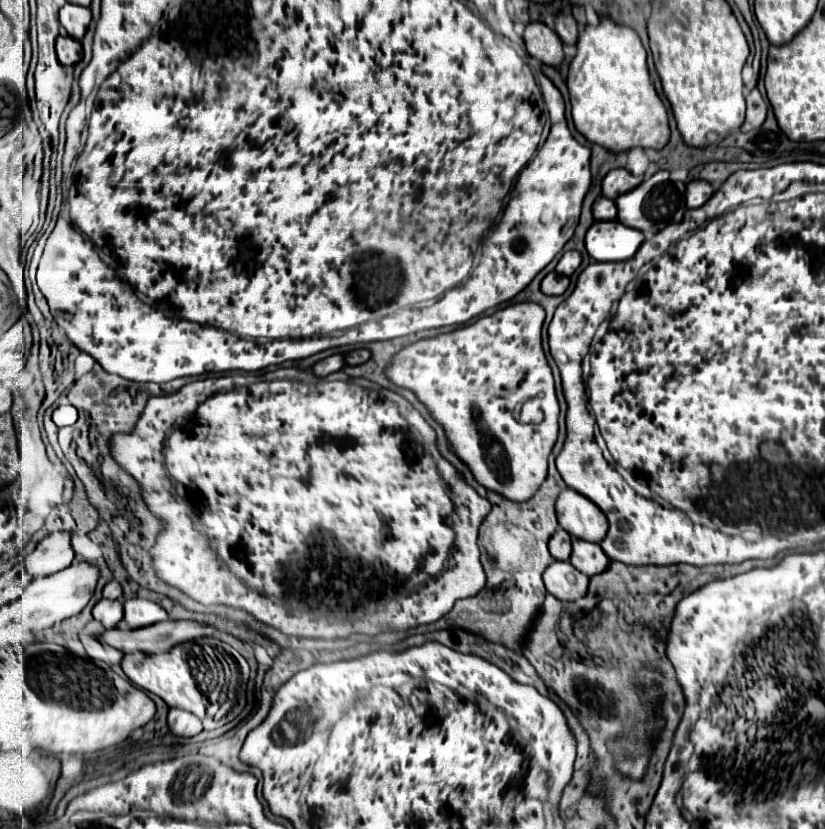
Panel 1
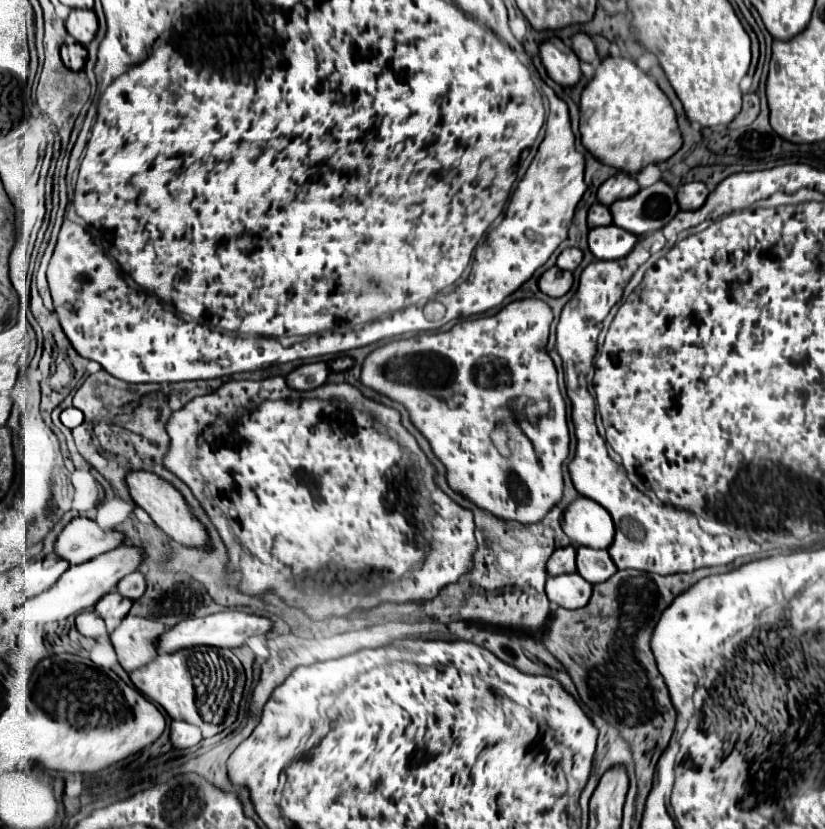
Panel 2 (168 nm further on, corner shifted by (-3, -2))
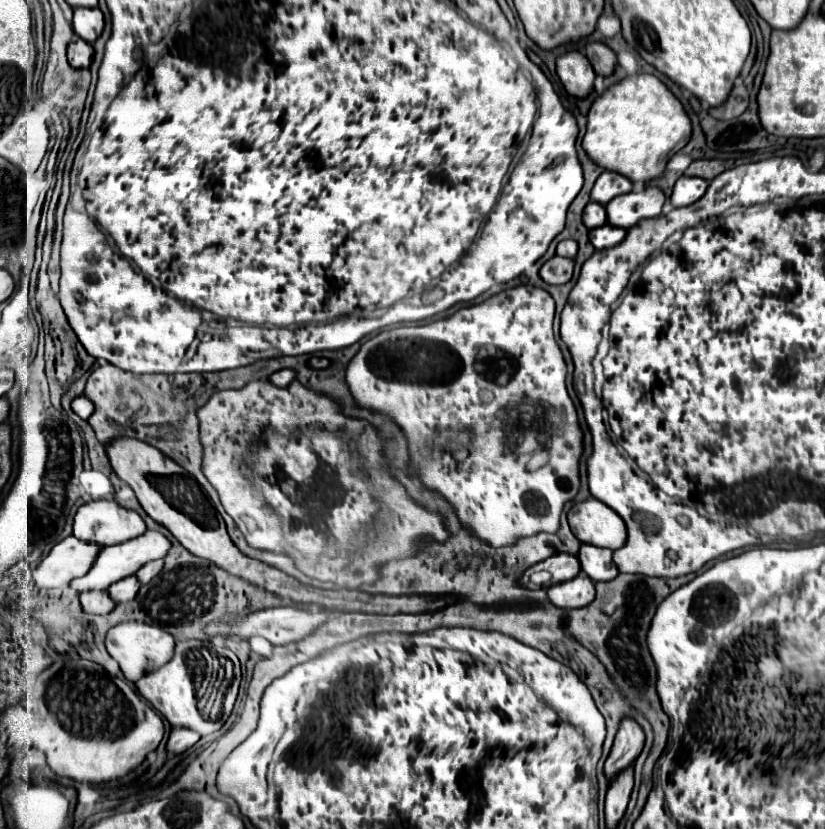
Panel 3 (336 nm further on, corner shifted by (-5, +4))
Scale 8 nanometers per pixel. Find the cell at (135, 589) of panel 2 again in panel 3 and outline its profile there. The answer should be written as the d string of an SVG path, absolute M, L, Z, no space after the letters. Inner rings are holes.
M158 559L158 561L150 561L150 563L146 563L140 571L136 571L136 577L140 579L140 583L148 583L152 577L156 577L160 571L162 571L162 567L164 567L164 559Z

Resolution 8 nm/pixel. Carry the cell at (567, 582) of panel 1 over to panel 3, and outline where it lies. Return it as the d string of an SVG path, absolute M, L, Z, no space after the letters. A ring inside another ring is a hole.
M584 573L560 585L552 585L552 589L548 589L548 601L566 611L590 605L594 601L594 595L594 581L588 579Z

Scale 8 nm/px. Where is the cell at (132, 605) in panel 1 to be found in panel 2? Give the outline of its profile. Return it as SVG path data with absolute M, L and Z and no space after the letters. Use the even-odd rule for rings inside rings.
M126 615L110 635L120 665L130 673L134 667L150 663L150 659L158 655L150 643L154 643L162 631L166 631L166 625L160 621Z

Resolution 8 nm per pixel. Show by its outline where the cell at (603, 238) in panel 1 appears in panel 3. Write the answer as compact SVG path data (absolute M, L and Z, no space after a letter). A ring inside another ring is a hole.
M608 223L590 231L590 241L592 241L592 245L594 245L596 249L614 247L614 245L618 245L624 237L626 237L626 231L624 231L624 229L614 227L614 225L608 225Z

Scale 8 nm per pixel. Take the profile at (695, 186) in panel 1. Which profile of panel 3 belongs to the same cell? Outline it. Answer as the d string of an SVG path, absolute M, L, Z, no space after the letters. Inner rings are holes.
M680 177L674 185L674 193L670 197L670 203L674 207L686 207L696 203L708 189L708 181L700 177Z

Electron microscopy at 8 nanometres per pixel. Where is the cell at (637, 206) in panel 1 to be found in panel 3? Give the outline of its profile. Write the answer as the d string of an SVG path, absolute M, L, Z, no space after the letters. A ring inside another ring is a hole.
M646 187L640 193L628 193L612 199L606 205L606 217L610 225L630 229L640 219L658 217L666 197L658 187Z

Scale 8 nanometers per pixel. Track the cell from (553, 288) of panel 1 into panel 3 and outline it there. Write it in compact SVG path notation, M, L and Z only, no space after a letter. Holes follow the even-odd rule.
M554 255L542 265L540 277L550 285L564 285L572 279L572 269L574 269L574 259Z

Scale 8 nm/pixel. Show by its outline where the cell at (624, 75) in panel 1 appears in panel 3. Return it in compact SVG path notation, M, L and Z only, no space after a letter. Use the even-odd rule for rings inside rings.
M654 75L626 77L606 89L588 111L588 129L582 141L586 155L602 169L616 171L632 183L662 177L668 159L690 141L690 119L682 103Z

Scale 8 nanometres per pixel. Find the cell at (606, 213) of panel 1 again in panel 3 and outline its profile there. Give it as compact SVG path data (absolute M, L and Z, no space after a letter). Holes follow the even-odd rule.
M590 201L582 213L582 223L588 227L588 229L596 229L600 225L606 223L606 213L604 213L604 207Z

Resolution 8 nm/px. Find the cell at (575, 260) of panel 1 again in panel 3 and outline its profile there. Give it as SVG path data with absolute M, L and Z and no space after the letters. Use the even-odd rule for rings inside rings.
M572 239L560 241L558 247L556 247L556 255L560 255L560 257L570 257L570 259L574 259L574 257L576 257L576 251L578 251L578 245L576 245L576 241L572 241Z

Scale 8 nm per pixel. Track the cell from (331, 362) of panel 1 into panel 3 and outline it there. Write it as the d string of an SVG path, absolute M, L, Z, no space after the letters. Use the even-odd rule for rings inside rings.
M282 369L282 371L272 373L268 379L270 379L270 383L272 383L272 385L284 387L284 385L288 385L290 381L294 381L294 377L296 377L296 373L292 373L290 369Z

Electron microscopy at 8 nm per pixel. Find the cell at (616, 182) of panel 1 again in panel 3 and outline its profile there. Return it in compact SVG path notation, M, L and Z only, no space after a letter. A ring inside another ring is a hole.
M604 171L594 183L590 199L600 205L608 205L608 201L612 201L614 197L630 193L630 191L632 191L632 183L626 177L612 171Z

